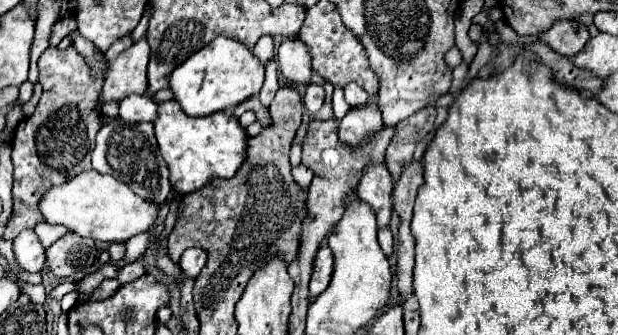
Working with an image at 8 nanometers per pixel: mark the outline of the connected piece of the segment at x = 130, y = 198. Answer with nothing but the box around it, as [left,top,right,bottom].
[39,170,159,244]

